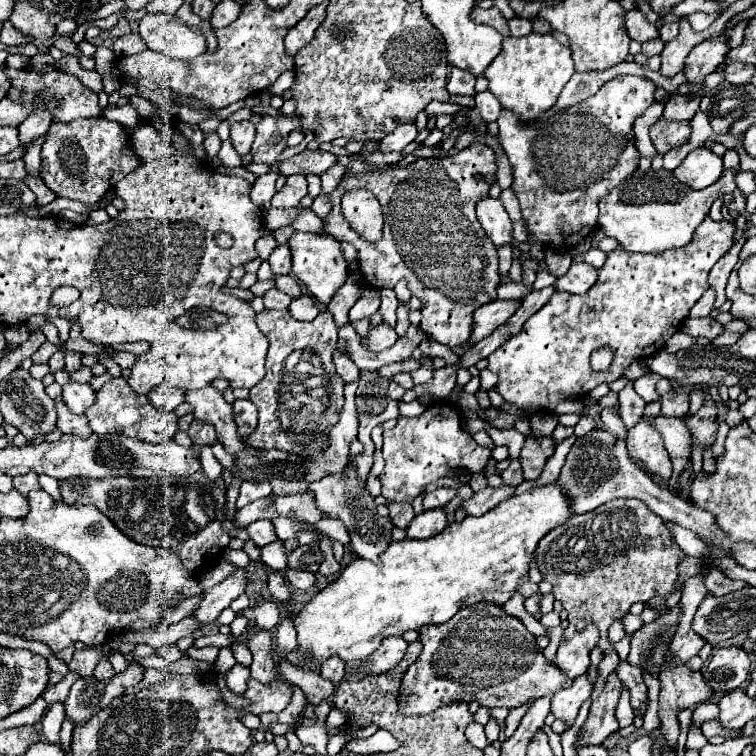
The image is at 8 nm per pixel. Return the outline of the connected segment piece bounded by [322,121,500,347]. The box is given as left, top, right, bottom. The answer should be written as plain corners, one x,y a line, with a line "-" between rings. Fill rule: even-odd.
481,121
471,132
475,134
474,143
452,157
420,157
406,167
386,165
384,169
378,169
376,163
368,163
362,157
364,153
380,151
378,141
366,141
360,153
350,155
346,175
328,195
332,209
322,219
324,233
356,247
366,287
394,289
394,285
404,279
412,295
422,301
420,329
428,337
450,347
468,341
472,311
492,301
500,283
496,247
492,247
492,241
484,233
474,211
478,199
488,193
490,181
496,179
496,159
494,151
482,141
486,123
-
478,173
482,173
486,181
478,181
-
354,187
370,189
382,205
384,235
376,245
370,245
356,235
342,213
338,213
342,193

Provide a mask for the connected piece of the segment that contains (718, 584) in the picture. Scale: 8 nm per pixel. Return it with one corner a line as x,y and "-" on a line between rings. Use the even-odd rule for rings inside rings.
707,567
707,572
703,570
704,585
708,593
714,596
722,596
738,589
744,588
747,584
742,580
732,580
722,574
715,567

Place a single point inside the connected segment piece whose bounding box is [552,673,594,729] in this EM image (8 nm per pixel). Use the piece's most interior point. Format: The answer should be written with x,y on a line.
565,705

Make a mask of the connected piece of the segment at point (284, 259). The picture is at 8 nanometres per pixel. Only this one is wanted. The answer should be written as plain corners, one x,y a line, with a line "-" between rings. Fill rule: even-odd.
288,245
276,247
272,251
272,255
268,257
268,263
270,263
274,275
286,275
286,273
290,273
290,249
288,249

